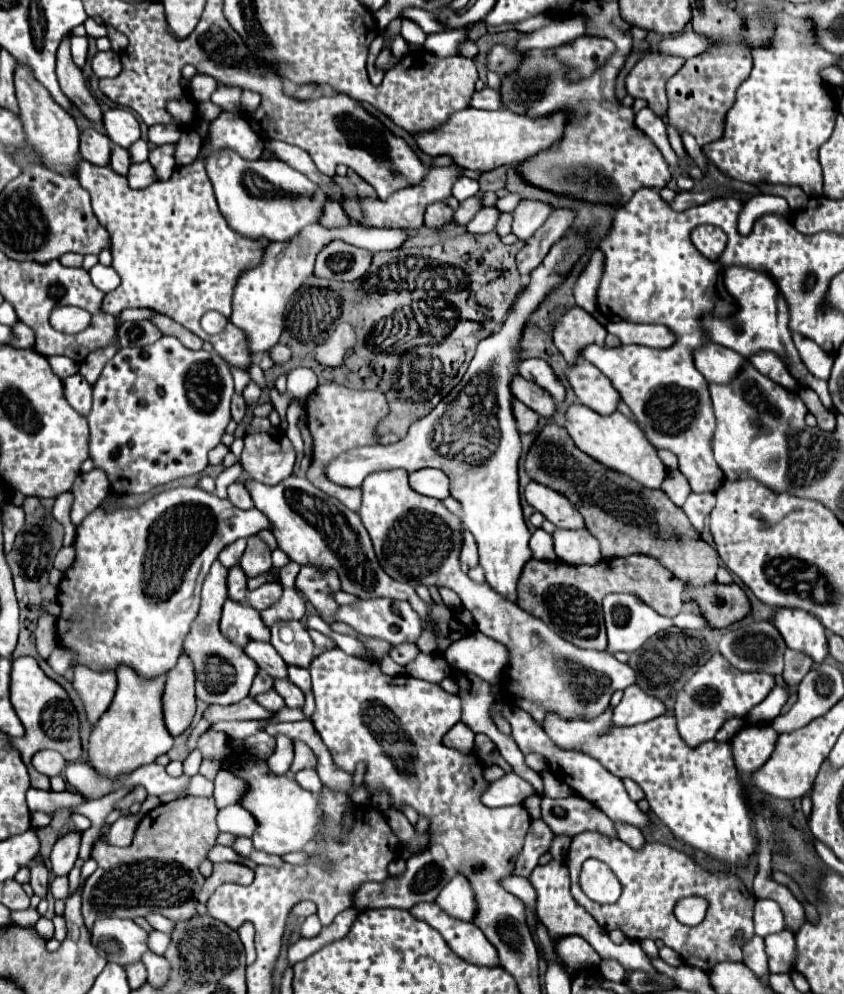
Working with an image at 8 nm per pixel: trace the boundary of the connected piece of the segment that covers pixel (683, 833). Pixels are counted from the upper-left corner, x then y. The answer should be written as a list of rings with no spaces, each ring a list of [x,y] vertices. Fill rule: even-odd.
[[[612,707],[606,709],[606,713],[602,717],[596,717],[594,721],[568,723],[568,721],[562,721],[558,715],[550,713],[550,717],[546,717],[544,731],[560,747],[580,749],[596,757],[616,777],[620,779],[628,777],[636,781],[644,789],[652,813],[662,823],[666,823],[674,831],[674,835],[684,843],[708,853],[710,857],[722,859],[724,863],[736,863],[736,865],[748,863],[756,853],[756,837],[752,835],[752,811],[748,809],[748,803],[744,797],[746,787],[732,763],[730,743],[706,741],[702,743],[702,747],[690,749],[678,735],[676,721],[672,715],[660,715],[658,719],[652,719],[648,723],[640,723],[634,727],[612,727],[610,719],[612,719]]]

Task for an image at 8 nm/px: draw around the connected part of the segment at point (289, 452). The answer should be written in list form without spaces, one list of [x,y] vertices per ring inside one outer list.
[[[254,417],[250,421],[244,435],[244,451],[240,455],[240,465],[250,475],[250,479],[260,481],[264,485],[278,485],[280,481],[292,475],[294,459],[296,459],[296,451],[282,429],[274,427],[268,417]]]

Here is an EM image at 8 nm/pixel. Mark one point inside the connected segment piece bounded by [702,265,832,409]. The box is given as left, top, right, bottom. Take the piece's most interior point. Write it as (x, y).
(761, 324)

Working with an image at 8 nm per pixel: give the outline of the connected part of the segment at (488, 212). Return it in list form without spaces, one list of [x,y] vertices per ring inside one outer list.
[[[484,207],[484,209],[480,209],[480,211],[474,215],[474,219],[466,225],[468,233],[480,235],[480,233],[490,233],[490,231],[494,231],[494,225],[496,225],[496,221],[498,221],[498,215],[500,215],[500,211],[498,211],[496,207]]]

